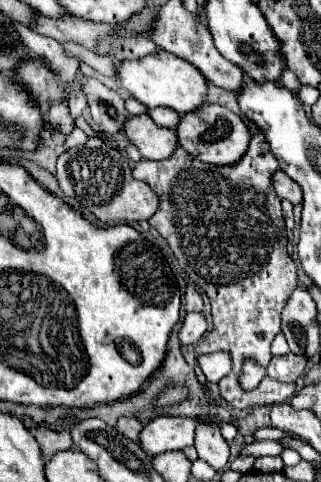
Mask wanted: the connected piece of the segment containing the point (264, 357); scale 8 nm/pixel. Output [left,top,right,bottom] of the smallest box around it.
[134,130,298,410]

